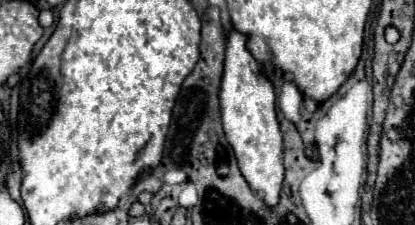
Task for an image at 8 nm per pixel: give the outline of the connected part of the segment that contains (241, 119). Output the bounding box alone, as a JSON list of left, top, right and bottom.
[220,29,284,207]

